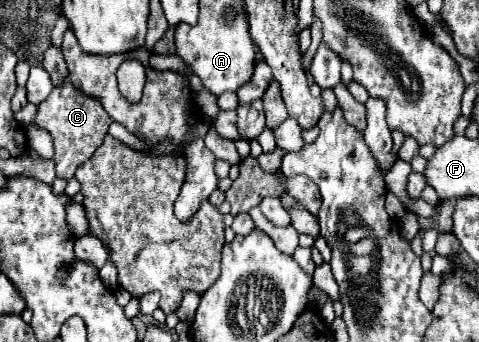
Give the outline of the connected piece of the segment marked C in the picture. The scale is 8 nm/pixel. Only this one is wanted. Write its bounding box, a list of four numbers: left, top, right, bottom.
[32,80,112,180]

